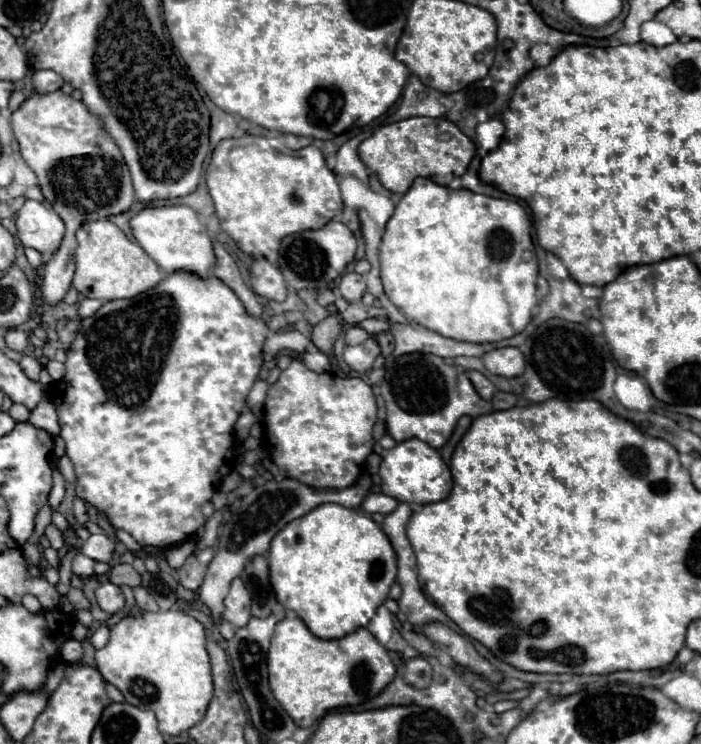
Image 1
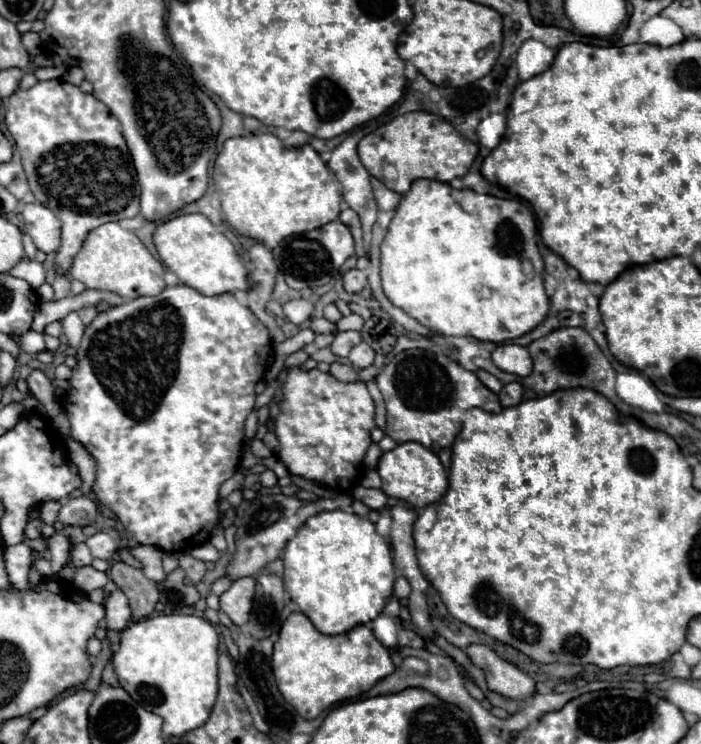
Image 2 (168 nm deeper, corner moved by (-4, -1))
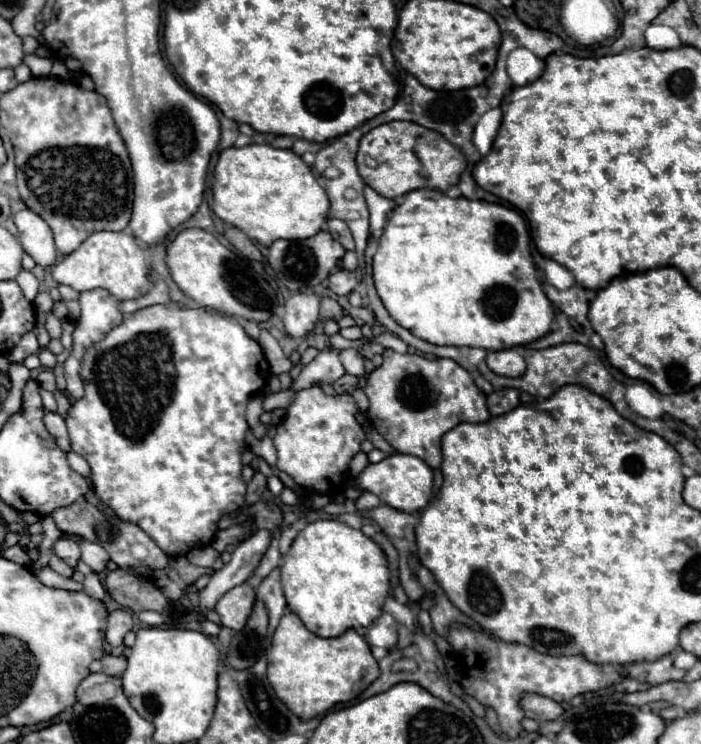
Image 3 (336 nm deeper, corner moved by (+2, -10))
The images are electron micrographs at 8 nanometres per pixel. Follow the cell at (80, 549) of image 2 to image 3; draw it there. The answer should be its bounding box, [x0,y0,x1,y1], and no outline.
[54,539,80,567]

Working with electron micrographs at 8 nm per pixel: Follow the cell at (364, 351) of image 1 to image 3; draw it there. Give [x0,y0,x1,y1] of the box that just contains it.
[340,349,364,375]

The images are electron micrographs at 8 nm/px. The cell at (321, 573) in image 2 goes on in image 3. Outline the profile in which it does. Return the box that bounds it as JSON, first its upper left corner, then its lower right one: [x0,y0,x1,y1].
[280,519,390,637]

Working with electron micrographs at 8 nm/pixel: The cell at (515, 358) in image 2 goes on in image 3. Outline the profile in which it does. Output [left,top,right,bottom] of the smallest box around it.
[486,349,526,377]

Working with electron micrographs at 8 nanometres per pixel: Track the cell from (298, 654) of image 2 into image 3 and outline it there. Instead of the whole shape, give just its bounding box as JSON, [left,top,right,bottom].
[268,613,380,719]

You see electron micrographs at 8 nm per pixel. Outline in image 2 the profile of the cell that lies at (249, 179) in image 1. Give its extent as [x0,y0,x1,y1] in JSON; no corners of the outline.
[212,134,340,250]

